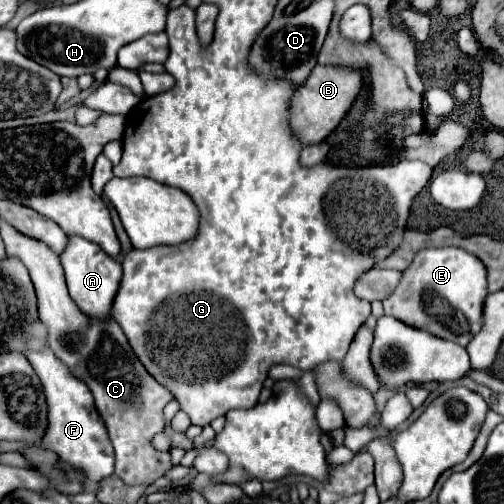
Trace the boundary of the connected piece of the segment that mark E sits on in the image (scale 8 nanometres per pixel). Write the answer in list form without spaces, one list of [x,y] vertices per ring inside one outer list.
[[[428,248],[420,250],[410,268],[402,272],[402,282],[398,284],[394,294],[384,300],[384,312],[402,320],[408,326],[426,330],[432,336],[466,346],[478,334],[478,330],[482,330],[482,306],[488,294],[486,288],[486,266],[482,266],[482,262],[474,254],[462,248]]]

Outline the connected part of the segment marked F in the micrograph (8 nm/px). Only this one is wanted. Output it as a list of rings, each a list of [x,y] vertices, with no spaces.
[[[48,346],[42,352],[28,350],[24,354],[40,376],[48,402],[48,430],[42,438],[42,446],[54,450],[66,464],[74,470],[82,470],[88,478],[94,478],[94,482],[102,482],[114,472],[114,448],[110,446],[106,426],[94,408],[94,398],[88,386],[74,378]]]

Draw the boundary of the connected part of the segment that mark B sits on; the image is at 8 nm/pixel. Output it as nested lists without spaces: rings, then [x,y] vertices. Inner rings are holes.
[[[316,64],[310,78],[294,92],[292,98],[292,130],[304,144],[322,142],[348,114],[362,88],[362,72],[348,66],[322,66]]]

